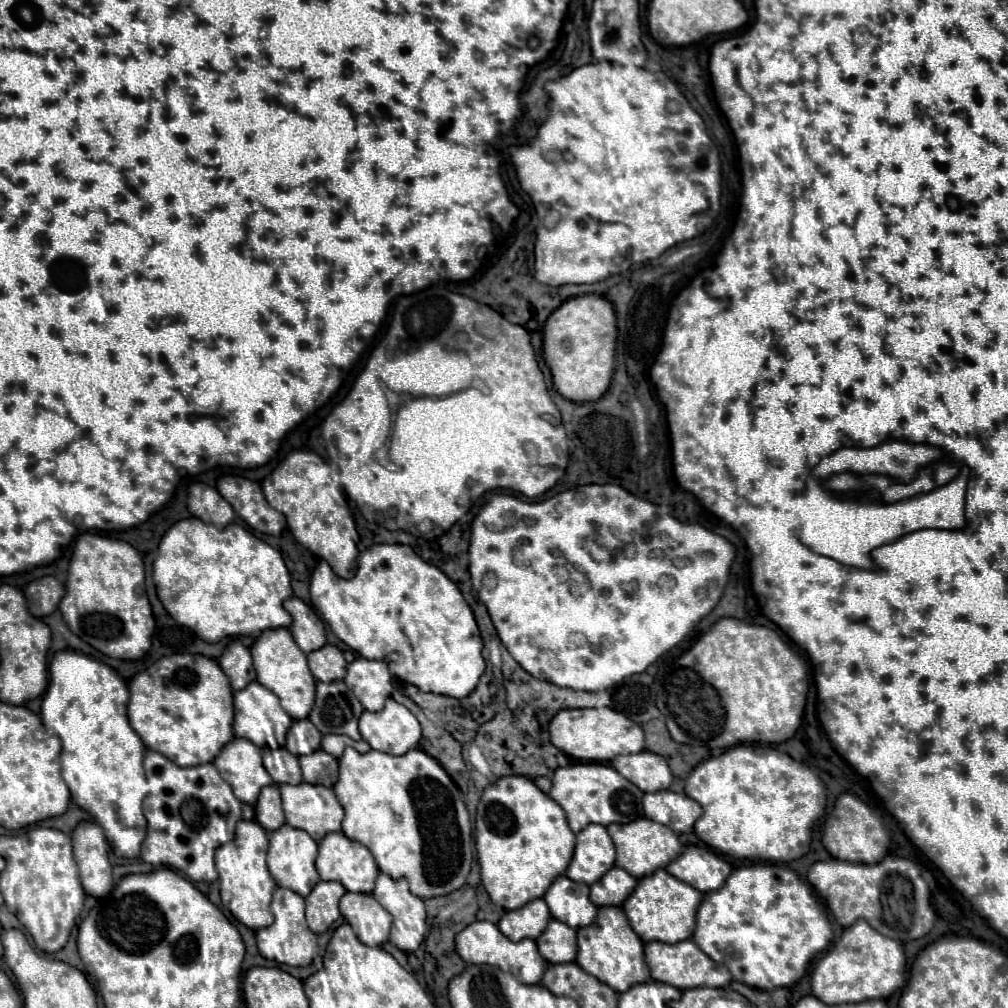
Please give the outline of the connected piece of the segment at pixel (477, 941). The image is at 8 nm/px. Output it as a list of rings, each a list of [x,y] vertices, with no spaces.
[[[475,921],[467,929],[463,929],[457,935],[457,953],[467,965],[493,965],[499,967],[505,973],[511,973],[519,983],[523,985],[537,985],[547,969],[547,961],[537,951],[537,945],[533,939],[523,941],[509,941],[503,937],[503,933],[497,929],[497,925],[489,921]]]

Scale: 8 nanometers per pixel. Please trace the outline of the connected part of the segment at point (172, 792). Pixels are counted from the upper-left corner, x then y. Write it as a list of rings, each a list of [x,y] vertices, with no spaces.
[[[147,751],[143,765],[147,771],[147,783],[157,789],[153,789],[143,803],[143,815],[147,817],[147,841],[143,843],[143,853],[139,857],[151,865],[167,865],[179,869],[191,881],[217,881],[219,875],[213,859],[215,849],[235,839],[235,825],[241,819],[241,803],[233,795],[231,787],[223,781],[223,777],[219,777],[219,771],[213,763],[197,767],[179,767],[161,753]]]

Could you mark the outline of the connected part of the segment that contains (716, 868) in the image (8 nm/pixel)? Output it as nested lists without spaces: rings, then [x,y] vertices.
[[[697,845],[685,847],[685,851],[671,865],[667,865],[667,873],[701,893],[719,889],[729,877],[731,869],[733,867],[725,859]]]

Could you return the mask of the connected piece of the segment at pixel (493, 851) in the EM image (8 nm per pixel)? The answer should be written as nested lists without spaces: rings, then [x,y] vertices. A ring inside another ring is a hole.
[[[501,777],[489,785],[479,801],[475,819],[475,847],[481,867],[481,881],[491,901],[503,909],[519,909],[533,899],[545,895],[549,885],[565,875],[575,849],[575,833],[567,825],[567,817],[555,801],[551,801],[531,779],[527,777]]]

